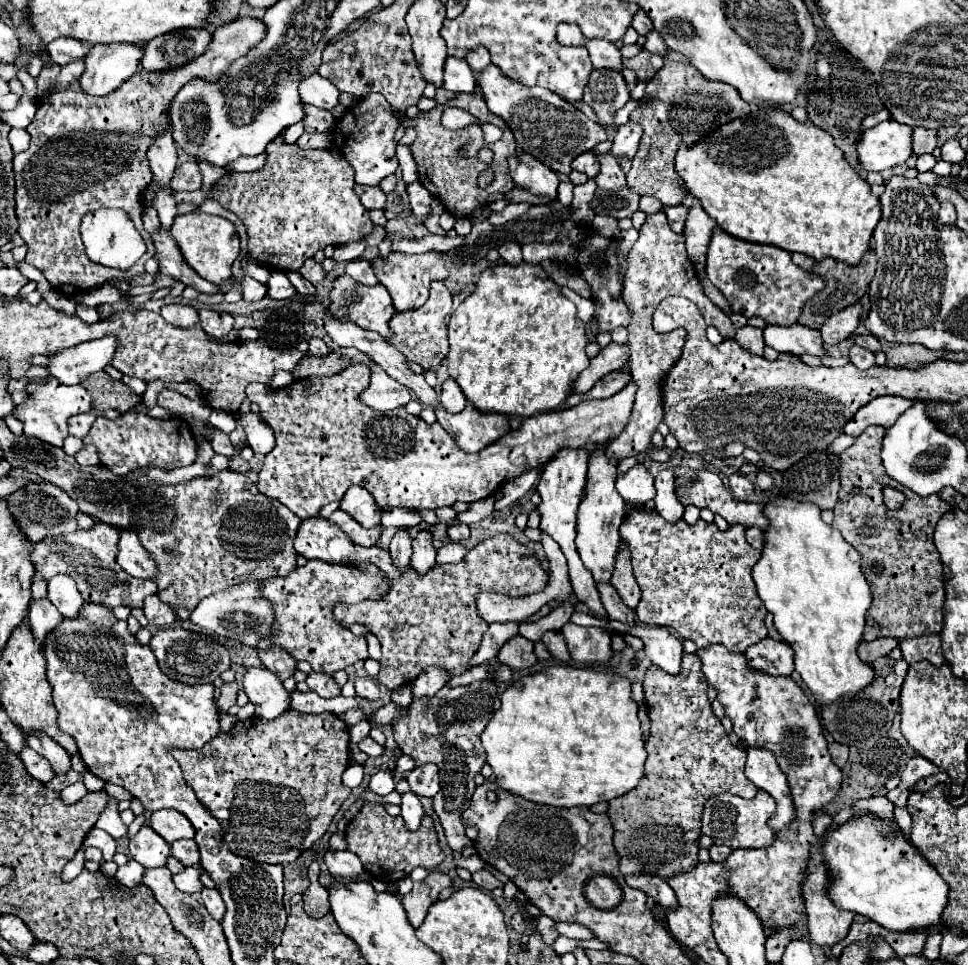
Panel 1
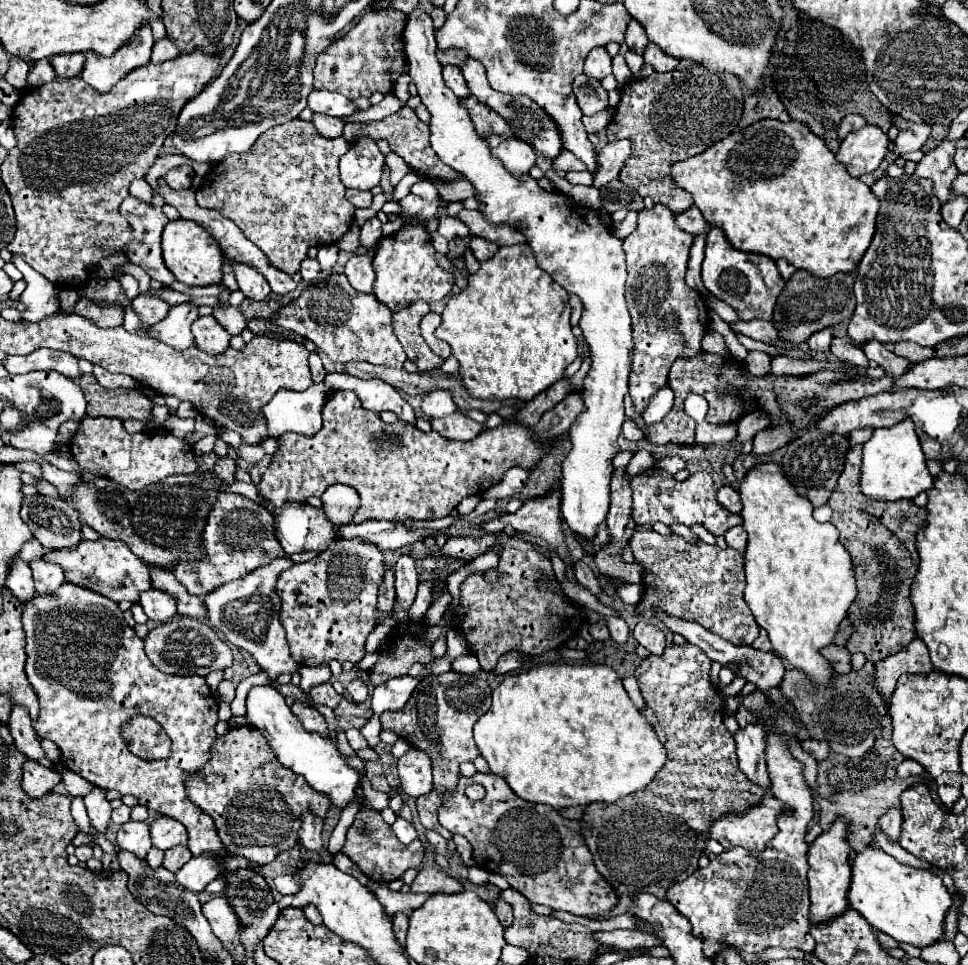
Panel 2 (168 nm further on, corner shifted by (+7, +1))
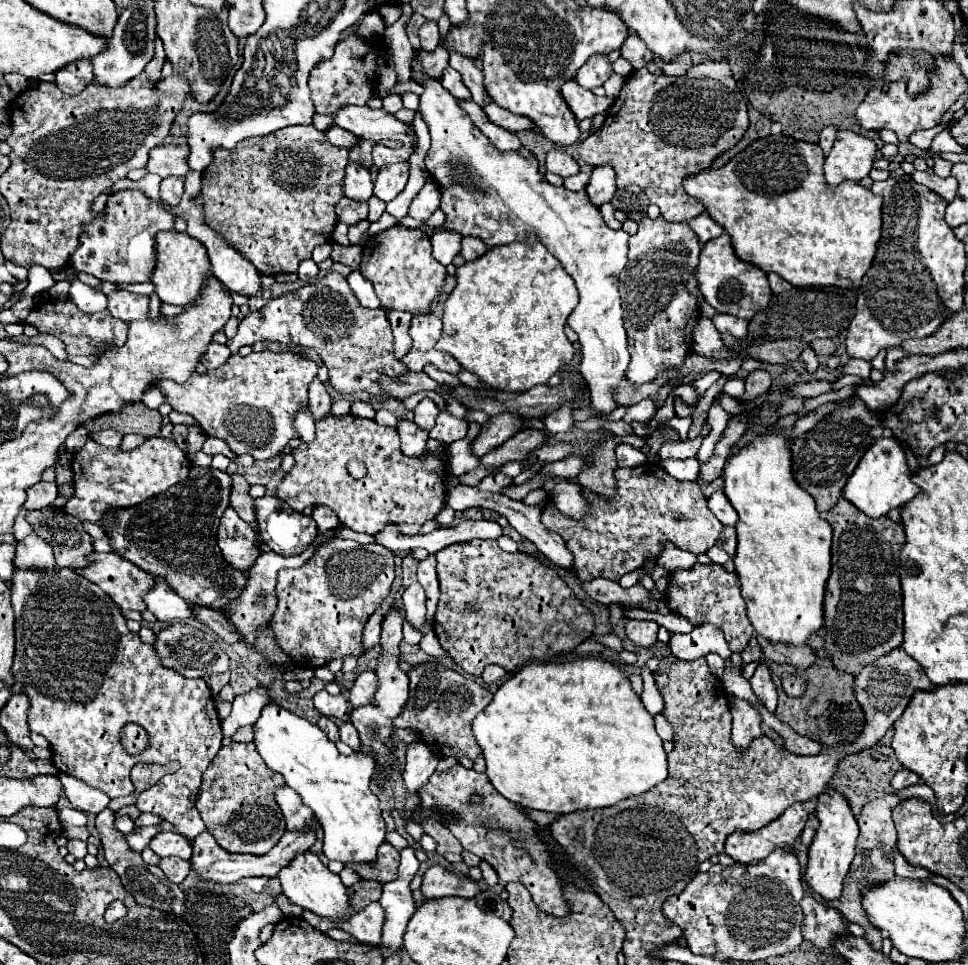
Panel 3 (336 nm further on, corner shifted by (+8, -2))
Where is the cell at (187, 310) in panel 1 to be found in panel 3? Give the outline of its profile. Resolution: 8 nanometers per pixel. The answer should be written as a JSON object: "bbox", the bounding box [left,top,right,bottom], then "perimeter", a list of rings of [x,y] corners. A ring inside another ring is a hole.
{"bbox":[109,290,149,322],"perimeter":[[[127,290],[109,294],[109,312],[123,322],[133,320],[147,320],[149,318],[149,296],[133,294]]]}

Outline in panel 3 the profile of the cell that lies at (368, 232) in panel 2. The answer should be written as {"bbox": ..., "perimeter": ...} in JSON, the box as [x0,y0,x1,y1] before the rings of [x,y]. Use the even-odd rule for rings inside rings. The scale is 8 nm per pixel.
{"bbox":[349,220,369,244],"perimeter":[[[361,220],[353,226],[349,226],[349,242],[351,244],[363,244],[365,236],[367,236],[367,230],[369,230],[369,220]]]}

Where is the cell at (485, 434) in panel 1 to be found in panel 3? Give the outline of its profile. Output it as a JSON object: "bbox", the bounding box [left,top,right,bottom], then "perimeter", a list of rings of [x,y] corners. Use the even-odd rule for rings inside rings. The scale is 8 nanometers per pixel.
{"bbox":[429,412,469,442],"perimeter":[[[439,412],[439,418],[437,418],[437,424],[429,430],[429,436],[431,438],[437,438],[439,442],[455,442],[455,440],[461,440],[467,436],[467,428],[469,424],[465,420],[459,420],[455,416],[451,416],[449,412]]]}

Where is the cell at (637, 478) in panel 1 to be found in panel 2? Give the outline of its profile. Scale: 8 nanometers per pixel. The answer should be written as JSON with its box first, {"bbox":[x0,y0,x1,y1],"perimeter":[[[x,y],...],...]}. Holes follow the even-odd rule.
{"bbox":[626,451,654,479],"perimeter":[[[638,451],[638,453],[634,453],[634,457],[630,459],[630,463],[626,467],[626,477],[630,479],[634,475],[640,475],[642,471],[646,471],[652,465],[654,465],[654,457],[648,451]]]}

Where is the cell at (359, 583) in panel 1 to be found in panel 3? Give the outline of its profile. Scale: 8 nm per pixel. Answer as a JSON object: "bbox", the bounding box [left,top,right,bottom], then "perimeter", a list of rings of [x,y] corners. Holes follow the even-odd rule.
{"bbox":[271,540,395,668],"perimeter":[[[327,540],[319,546],[319,550],[305,562],[305,566],[297,570],[281,570],[277,580],[277,610],[271,620],[271,630],[277,638],[277,644],[283,652],[293,658],[291,662],[299,668],[319,668],[329,664],[331,660],[339,658],[345,660],[347,656],[361,658],[365,654],[363,648],[363,628],[375,608],[383,602],[389,594],[391,582],[395,578],[395,564],[393,552],[381,544],[359,544],[355,540]]]}

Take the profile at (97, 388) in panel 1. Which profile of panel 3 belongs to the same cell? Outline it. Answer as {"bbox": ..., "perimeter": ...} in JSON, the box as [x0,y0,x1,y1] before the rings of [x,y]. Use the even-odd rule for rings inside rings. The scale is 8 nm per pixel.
{"bbox":[85,402,161,436],"perimeter":[[[133,402],[123,406],[119,412],[109,412],[95,416],[85,422],[89,432],[115,428],[121,434],[143,434],[143,436],[159,436],[161,430],[161,414],[157,410],[147,408],[141,402]]]}

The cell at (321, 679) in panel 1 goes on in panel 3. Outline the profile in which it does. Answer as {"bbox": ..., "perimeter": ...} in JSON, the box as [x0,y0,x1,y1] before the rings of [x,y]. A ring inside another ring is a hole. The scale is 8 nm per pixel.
{"bbox":[313,690,349,720],"perimeter":[[[321,690],[313,696],[313,702],[315,702],[315,708],[323,714],[323,716],[329,716],[329,718],[339,718],[339,720],[349,720],[349,704],[347,700],[337,694],[337,696],[331,696],[329,692]]]}

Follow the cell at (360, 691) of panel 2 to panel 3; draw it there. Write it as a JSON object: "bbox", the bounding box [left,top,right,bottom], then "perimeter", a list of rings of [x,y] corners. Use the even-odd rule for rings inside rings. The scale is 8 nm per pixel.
{"bbox":[349,672,379,708],"perimeter":[[[375,672],[359,674],[359,678],[355,680],[353,688],[349,690],[349,702],[353,704],[353,708],[367,706],[373,700],[373,696],[375,696],[377,686],[379,686],[379,682],[377,682]]]}

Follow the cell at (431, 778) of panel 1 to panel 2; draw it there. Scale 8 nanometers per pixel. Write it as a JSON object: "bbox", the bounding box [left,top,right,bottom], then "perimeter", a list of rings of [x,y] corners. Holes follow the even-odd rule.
{"bbox":[398,747,432,797],"perimeter":[[[410,747],[398,759],[398,773],[402,781],[402,791],[410,797],[420,797],[432,791],[432,763],[424,751]]]}

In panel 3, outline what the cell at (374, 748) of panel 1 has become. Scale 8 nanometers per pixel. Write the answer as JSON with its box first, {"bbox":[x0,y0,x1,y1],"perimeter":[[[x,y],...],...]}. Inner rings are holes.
{"bbox":[339,722,361,750],"perimeter":[[[351,722],[343,724],[343,726],[339,728],[339,732],[341,732],[341,742],[345,742],[347,746],[351,746],[353,750],[361,748],[361,746],[359,746],[359,744],[361,744],[361,740],[359,740],[359,734],[357,734],[357,730],[351,726]]]}

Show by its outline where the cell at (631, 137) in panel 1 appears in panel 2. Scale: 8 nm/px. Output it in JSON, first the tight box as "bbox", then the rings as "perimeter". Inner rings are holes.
{"bbox":[594,141,630,189],"perimeter":[[[614,141],[608,143],[600,153],[598,153],[598,175],[594,175],[594,187],[600,189],[612,179],[618,177],[624,161],[630,157],[630,141]]]}

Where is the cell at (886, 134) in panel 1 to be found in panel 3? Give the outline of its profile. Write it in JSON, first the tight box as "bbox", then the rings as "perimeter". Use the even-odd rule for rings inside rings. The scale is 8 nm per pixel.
{"bbox":[825,130,877,186],"perimeter":[[[841,130],[833,144],[833,150],[825,156],[825,182],[837,186],[843,180],[855,180],[869,176],[877,146],[871,138]]]}

